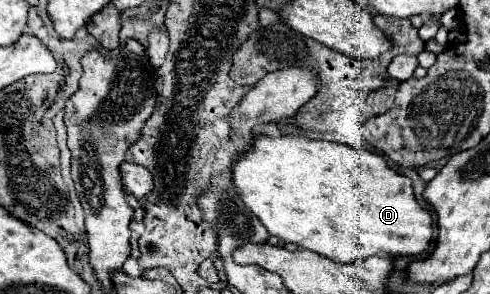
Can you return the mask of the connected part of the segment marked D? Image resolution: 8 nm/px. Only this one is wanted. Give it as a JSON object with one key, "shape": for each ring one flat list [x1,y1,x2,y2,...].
{"shape":[[261,135,235,163,233,185,243,203,267,227,269,235,285,243,297,243,337,263,355,263,371,255,421,255,429,249,433,239,431,213,417,203,411,179,391,169,385,157,373,151,305,137,283,135,275,139]]}

